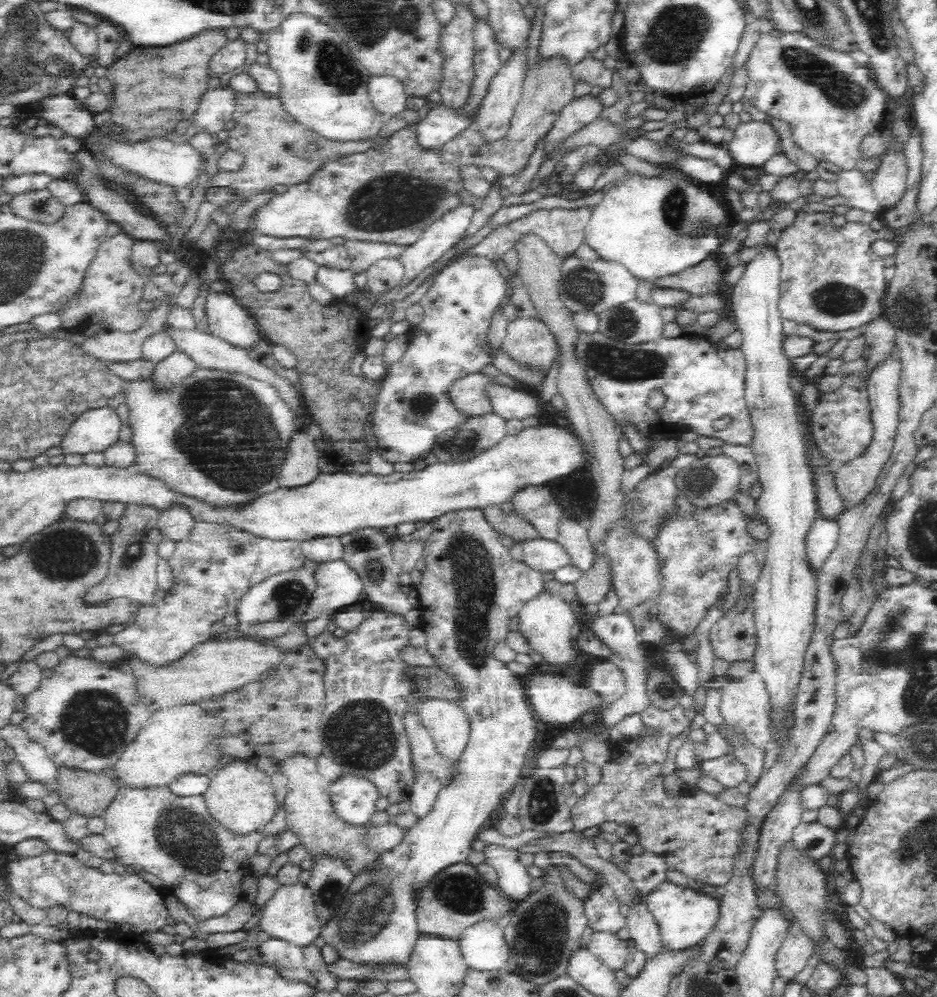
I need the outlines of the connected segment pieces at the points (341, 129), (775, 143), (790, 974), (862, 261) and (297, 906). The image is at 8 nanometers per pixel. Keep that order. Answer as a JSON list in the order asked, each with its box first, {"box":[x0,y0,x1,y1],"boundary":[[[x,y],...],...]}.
[{"box":[265,11,384,140],"boundary":[[[295,11],[278,28],[265,34],[268,44],[268,67],[278,75],[280,89],[276,96],[290,118],[305,128],[312,129],[330,140],[366,140],[373,137],[384,124],[369,97],[371,75],[353,59],[352,52],[338,33],[314,16]]]},{"box":[724,122,780,167],"boundary":[[[741,122],[732,133],[732,138],[724,147],[738,164],[747,167],[762,166],[772,156],[780,154],[780,136],[766,123]]]},{"box":[774,922,814,981],"boundary":[[[798,922],[788,925],[774,957],[777,974],[791,981],[805,968],[808,960],[814,956],[814,951],[811,938],[804,933]]]},{"box":[776,207,896,336],"boundary":[[[805,207],[795,211],[795,219],[790,226],[782,229],[776,242],[776,251],[782,261],[781,296],[778,308],[782,320],[795,320],[806,324],[814,331],[827,336],[834,332],[862,328],[873,319],[880,317],[881,300],[885,295],[887,282],[884,280],[885,266],[883,258],[872,250],[872,242],[876,240],[896,239],[896,232],[884,226],[881,230],[873,230],[869,224],[846,222],[843,228],[834,228],[832,216],[834,212],[815,212]]]},{"box":[259,881,321,947],"boundary":[[[299,881],[294,884],[278,885],[270,900],[264,904],[261,914],[259,925],[262,931],[270,937],[288,940],[301,947],[314,942],[321,931],[312,889]]]}]

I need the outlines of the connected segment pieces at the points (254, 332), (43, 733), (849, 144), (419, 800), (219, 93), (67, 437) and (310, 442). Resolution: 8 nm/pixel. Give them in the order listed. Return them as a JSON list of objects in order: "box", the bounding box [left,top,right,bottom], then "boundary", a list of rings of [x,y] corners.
[{"box":[204,291,264,348],"boundary":[[[208,291],[204,308],[209,332],[219,339],[244,348],[264,339],[254,317],[231,292]]]},{"box":[19,655,148,773],"boundary":[[[73,655],[60,659],[60,664],[55,668],[43,670],[38,688],[25,696],[21,711],[26,718],[19,727],[26,731],[30,740],[40,744],[58,766],[95,773],[112,768],[128,744],[136,738],[142,724],[148,720],[148,710],[137,698],[134,674],[128,663],[122,659],[98,663]]]},{"box":[741,27,890,170],"boundary":[[[773,27],[770,32],[760,34],[744,66],[747,84],[741,99],[772,118],[786,122],[792,132],[792,142],[820,162],[832,162],[840,170],[856,168],[857,162],[862,160],[862,140],[884,127],[890,99],[876,83],[870,69],[856,63],[850,54],[822,47],[801,32],[782,32]]]},{"box":[410,771,442,820],"boundary":[[[418,771],[415,774],[415,781],[410,796],[410,811],[420,820],[430,812],[438,791],[441,789],[442,781],[432,771]]]},{"box":[190,88,236,136],"boundary":[[[230,88],[208,89],[200,98],[201,102],[190,120],[194,131],[216,136],[224,129],[225,123],[232,119],[234,94],[236,92]]]},{"box":[59,407,121,455],"boundary":[[[112,407],[84,411],[66,429],[59,446],[64,455],[103,452],[119,439],[121,426],[120,417]]]},{"box":[279,430,320,488],"boundary":[[[299,430],[288,446],[284,464],[279,472],[279,486],[298,488],[314,482],[320,474],[320,452],[314,439],[306,431]]]}]

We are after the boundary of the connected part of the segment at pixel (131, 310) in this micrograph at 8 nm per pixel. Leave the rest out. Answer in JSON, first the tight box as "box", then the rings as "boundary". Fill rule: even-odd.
{"box":[60,231,147,333],"boundary":[[[121,231],[120,234],[106,237],[98,247],[98,252],[84,276],[84,288],[81,296],[60,310],[62,329],[70,332],[80,324],[102,326],[104,330],[130,333],[139,330],[147,322],[147,313],[142,312],[138,303],[142,300],[142,291],[146,279],[136,272],[130,258],[135,238]]]}

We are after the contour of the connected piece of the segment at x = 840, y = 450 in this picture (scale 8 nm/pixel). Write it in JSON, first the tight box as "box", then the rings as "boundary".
{"box":[808,385,873,463],"boundary":[[[842,385],[829,393],[819,393],[812,414],[808,414],[812,436],[822,455],[830,460],[847,463],[860,456],[873,439],[873,422],[867,389],[858,391],[850,385]]]}

